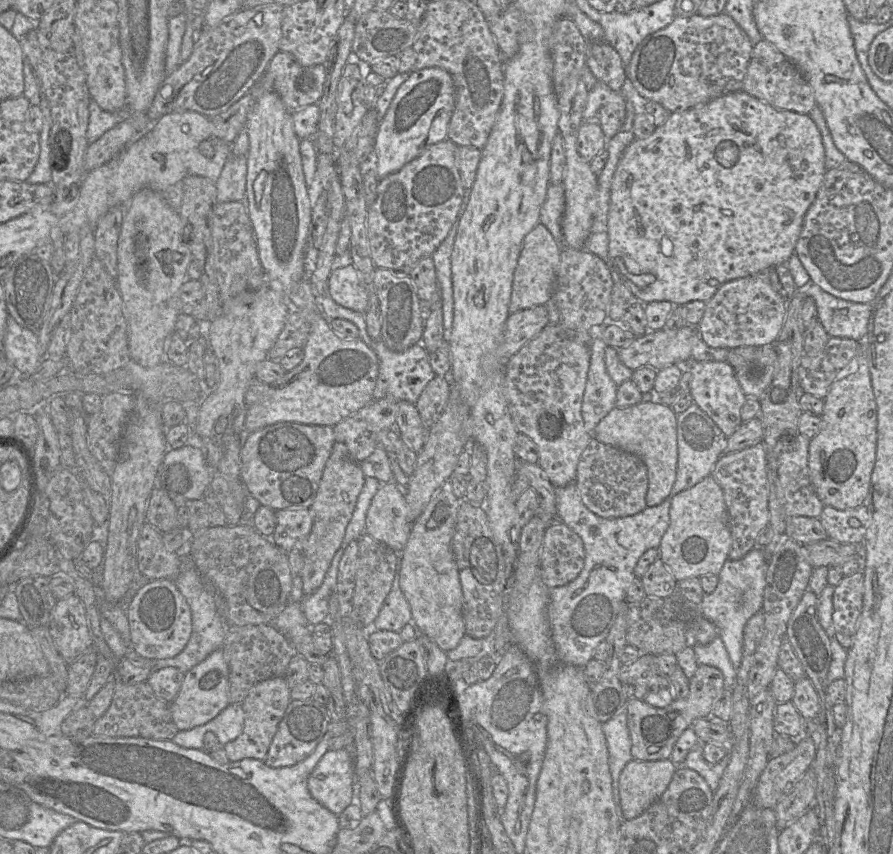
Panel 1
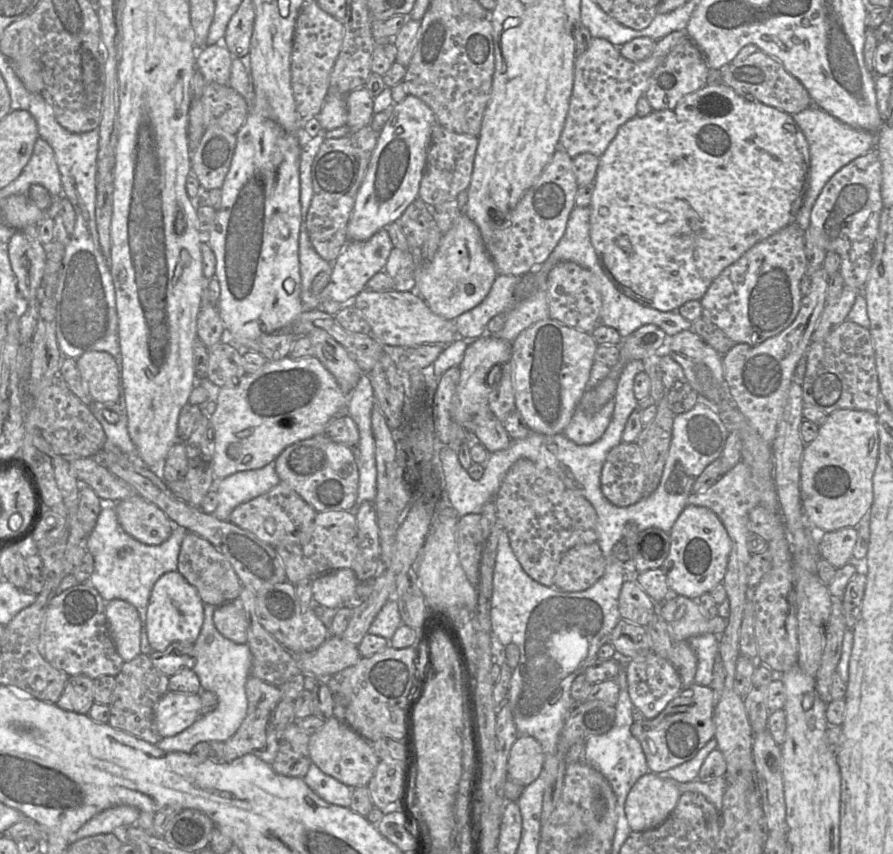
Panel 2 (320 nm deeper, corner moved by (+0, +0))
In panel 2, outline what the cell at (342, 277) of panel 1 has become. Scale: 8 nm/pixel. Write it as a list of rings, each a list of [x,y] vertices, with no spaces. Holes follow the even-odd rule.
[[[366,288],[355,297],[354,306],[370,325],[370,335],[382,345],[404,348],[426,343],[448,345],[458,337],[454,322],[433,313],[415,290],[375,292]]]

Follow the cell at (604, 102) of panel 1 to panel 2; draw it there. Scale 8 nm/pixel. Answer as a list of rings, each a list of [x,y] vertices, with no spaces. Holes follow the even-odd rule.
[[[686,29],[668,34],[656,41],[654,51],[648,58],[637,62],[624,58],[619,48],[608,40],[592,37],[587,49],[575,58],[573,90],[559,147],[572,159],[582,153],[600,157],[619,127],[637,116],[637,102],[645,95],[657,66],[687,36]]]

